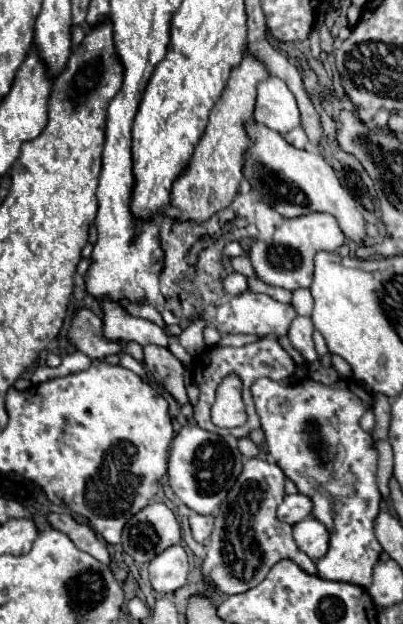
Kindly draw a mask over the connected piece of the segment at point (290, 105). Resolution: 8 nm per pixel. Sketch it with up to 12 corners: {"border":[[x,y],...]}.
{"border":[[283,79],[257,87],[255,121],[285,135],[299,109]]}

